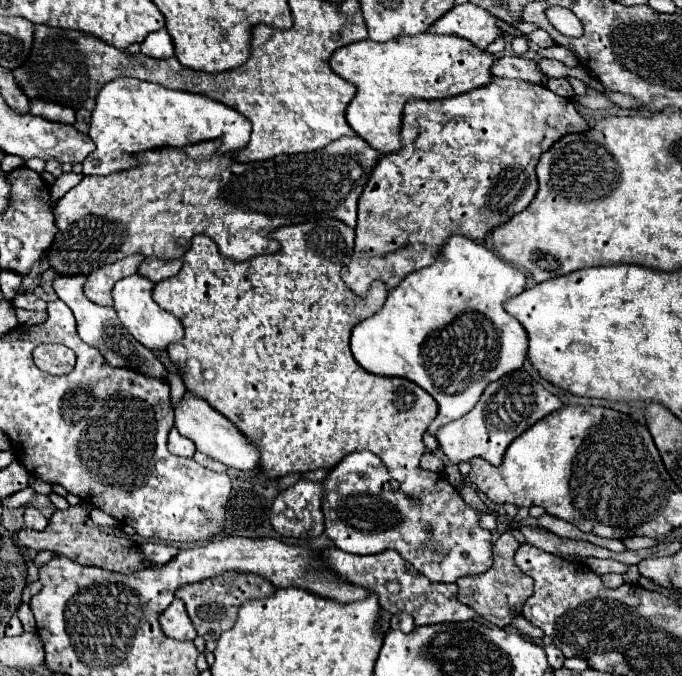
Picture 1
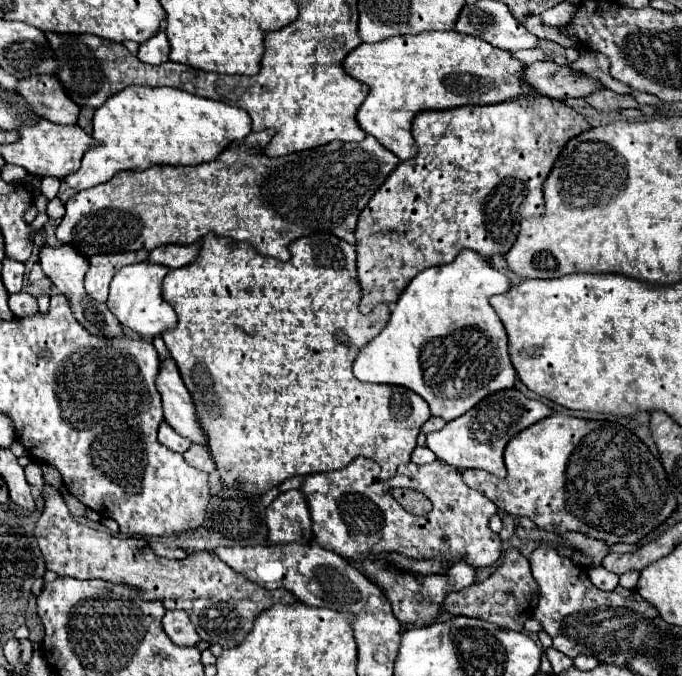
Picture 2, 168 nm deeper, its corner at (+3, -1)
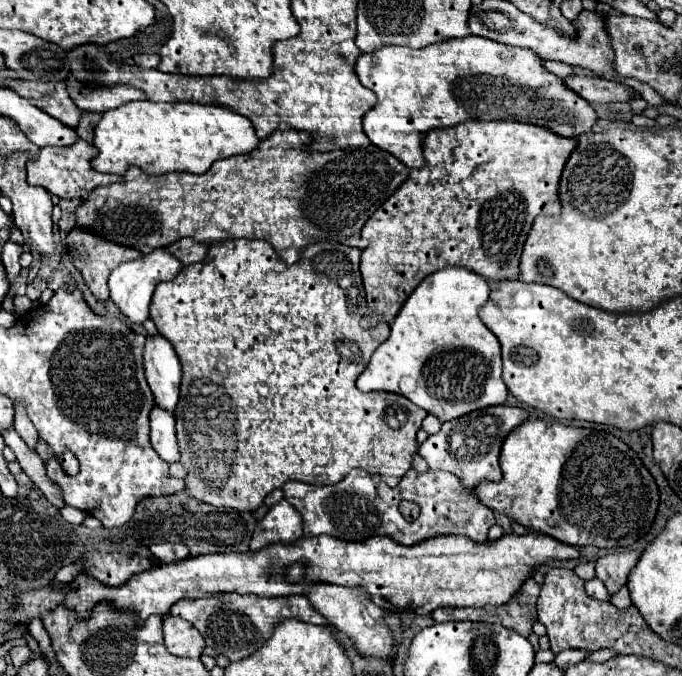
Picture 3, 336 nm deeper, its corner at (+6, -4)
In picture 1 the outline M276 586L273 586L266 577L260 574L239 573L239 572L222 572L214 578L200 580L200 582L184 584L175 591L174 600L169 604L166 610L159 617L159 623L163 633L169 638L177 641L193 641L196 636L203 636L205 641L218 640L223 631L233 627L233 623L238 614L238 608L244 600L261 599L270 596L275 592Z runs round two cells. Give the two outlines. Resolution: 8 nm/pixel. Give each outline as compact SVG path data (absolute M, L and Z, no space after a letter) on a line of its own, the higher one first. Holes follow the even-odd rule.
M222 572L214 578L200 580L200 582L184 584L175 591L174 597L179 598L185 605L187 615L198 636L203 636L205 641L218 640L223 631L233 627L238 614L238 608L244 600L261 599L275 592L273 586L266 577L260 574Z
M174 597L173 602L159 617L159 623L163 633L177 641L193 641L198 636L189 615L187 615L185 605L179 598Z

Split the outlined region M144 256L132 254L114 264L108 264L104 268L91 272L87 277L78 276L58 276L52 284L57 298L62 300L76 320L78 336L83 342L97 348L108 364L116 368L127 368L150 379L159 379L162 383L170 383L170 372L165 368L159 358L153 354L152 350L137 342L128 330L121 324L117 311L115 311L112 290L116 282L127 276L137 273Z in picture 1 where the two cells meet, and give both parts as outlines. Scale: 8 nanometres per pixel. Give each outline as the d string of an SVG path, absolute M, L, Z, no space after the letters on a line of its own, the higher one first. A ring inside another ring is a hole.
M132 254L117 260L114 264L108 264L104 268L91 272L91 274L87 275L82 288L85 297L98 306L114 307L112 290L116 282L137 273L143 260L143 255Z
M58 276L52 284L54 293L57 298L62 300L76 320L76 329L78 336L83 342L97 348L101 352L103 358L108 364L116 368L127 368L129 371L135 371L150 379L159 379L162 383L170 383L170 372L165 368L163 363L159 362L159 358L153 354L152 350L137 342L128 330L121 324L115 307L98 306L85 297L82 291L83 285L86 282L86 277L78 276Z

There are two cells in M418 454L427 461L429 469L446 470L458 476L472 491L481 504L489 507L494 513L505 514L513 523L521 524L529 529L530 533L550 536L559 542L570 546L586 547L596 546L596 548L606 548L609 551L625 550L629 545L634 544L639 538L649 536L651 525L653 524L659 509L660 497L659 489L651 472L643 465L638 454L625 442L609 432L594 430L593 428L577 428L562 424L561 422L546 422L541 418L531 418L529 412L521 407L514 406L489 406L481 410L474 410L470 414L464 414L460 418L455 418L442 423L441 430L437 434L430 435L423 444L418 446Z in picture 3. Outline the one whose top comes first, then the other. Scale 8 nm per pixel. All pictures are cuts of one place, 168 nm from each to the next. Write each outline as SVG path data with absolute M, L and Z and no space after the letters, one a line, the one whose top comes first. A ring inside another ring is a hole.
M498 405L474 410L442 423L437 434L430 435L418 446L418 454L425 458L429 469L446 470L458 476L468 491L481 481L499 483L503 477L500 468L502 444L514 428L530 419L529 412L521 407Z
M531 418L519 427L514 428L502 444L500 450L500 468L503 473L502 480L499 483L490 483L490 481L481 481L472 490L472 493L481 501L481 504L489 507L494 513L505 514L513 523L521 524L529 529L530 533L550 536L559 542L570 546L586 547L596 546L596 548L606 548L609 551L625 550L629 545L634 544L639 538L649 536L651 525L653 524L657 511L659 509L660 497L659 489L651 472L643 465L638 454L630 448L625 442L609 432L594 430L593 428L577 428L562 424L561 422L546 422L541 418Z

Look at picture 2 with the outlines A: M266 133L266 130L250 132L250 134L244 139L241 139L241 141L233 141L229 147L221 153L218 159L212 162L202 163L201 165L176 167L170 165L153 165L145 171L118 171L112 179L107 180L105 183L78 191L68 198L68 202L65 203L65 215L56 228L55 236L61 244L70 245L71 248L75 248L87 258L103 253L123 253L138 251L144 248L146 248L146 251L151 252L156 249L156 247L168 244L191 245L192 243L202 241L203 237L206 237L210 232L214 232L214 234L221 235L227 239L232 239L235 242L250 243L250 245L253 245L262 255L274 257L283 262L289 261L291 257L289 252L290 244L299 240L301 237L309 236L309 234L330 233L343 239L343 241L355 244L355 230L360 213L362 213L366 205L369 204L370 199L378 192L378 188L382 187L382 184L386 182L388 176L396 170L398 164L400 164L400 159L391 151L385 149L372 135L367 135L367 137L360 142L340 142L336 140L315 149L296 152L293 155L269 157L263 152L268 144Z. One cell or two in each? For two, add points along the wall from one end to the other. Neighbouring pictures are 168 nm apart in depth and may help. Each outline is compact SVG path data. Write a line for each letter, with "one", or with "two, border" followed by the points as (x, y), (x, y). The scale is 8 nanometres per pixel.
A: one

